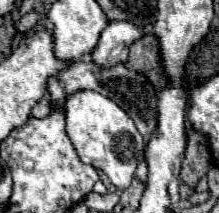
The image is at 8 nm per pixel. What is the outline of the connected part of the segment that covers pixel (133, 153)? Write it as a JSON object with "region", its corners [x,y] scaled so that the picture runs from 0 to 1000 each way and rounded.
{"region":[[[352,427],[306,455],[306,634],[379,765],[470,803],[534,887],[580,887],[626,775],[653,756],[653,643],[607,559],[507,465],[434,427]]]}

